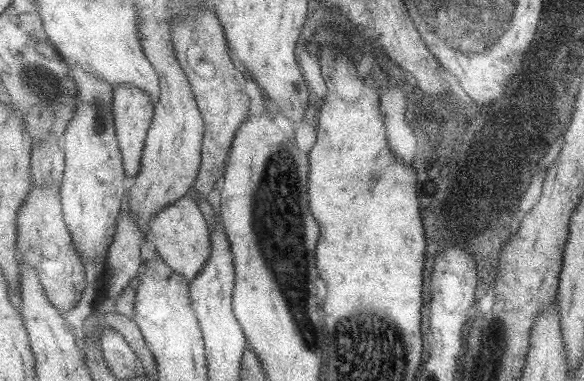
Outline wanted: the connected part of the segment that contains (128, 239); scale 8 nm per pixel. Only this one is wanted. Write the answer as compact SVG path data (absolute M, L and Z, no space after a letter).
M128 202L125 204L124 210L119 218L117 224L117 232L114 233L113 244L109 246L108 258L106 258L106 283L103 293L98 300L98 306L96 311L86 319L86 330L88 330L88 336L94 340L98 340L97 343L101 346L101 334L103 333L102 324L99 324L99 318L107 315L109 312L117 310L116 301L120 296L120 293L130 286L130 282L138 276L138 272L143 268L142 254L140 254L140 248L142 248L142 242L147 240L145 229L141 228L137 221L136 215L130 210Z

